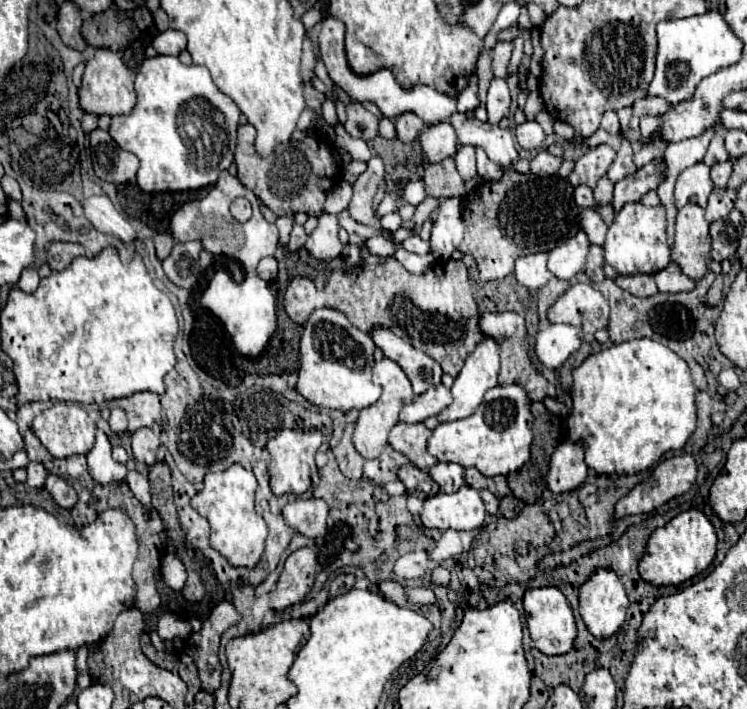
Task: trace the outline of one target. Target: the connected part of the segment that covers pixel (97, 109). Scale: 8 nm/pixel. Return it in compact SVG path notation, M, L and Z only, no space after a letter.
M98 48L94 58L86 62L86 70L82 76L82 86L80 86L80 108L84 112L92 112L96 116L128 114L136 104L134 78L134 71L122 62L122 58L116 52Z

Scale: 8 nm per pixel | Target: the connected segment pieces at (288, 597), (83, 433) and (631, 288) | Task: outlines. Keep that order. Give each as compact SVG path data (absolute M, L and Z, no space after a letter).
M300 548L284 564L276 590L270 592L270 608L274 612L300 604L312 590L316 578L316 556L310 548Z
M56 402L34 418L32 430L54 458L66 458L92 448L96 424L80 404Z
M620 274L620 276L616 276L614 282L622 290L628 290L634 296L652 296L658 292L654 276L650 276L650 274L628 274L628 276Z

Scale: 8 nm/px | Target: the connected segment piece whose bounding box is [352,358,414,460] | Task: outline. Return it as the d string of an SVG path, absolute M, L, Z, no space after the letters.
M384 358L382 362L376 362L376 366L374 366L374 384L378 384L378 386L382 388L382 396L380 396L380 400L378 400L374 406L360 410L360 416L358 416L356 428L354 428L354 436L352 436L354 448L356 448L358 454L360 454L362 458L366 458L366 460L374 460L374 458L378 458L378 456L382 454L382 450L384 450L386 444L388 444L388 432L390 432L390 430L396 426L396 422L398 422L398 412L400 412L400 408L402 408L404 404L408 404L408 402L414 400L412 384L410 384L410 380L406 378L404 370L402 370L396 362L392 362L392 360L388 360L388 358Z

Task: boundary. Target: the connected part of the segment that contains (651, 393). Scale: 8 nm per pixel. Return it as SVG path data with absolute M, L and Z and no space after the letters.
M640 338L588 356L574 370L572 412L566 418L566 436L570 442L582 442L586 464L596 474L638 474L656 464L666 452L682 450L696 428L694 384L686 362L656 340Z

